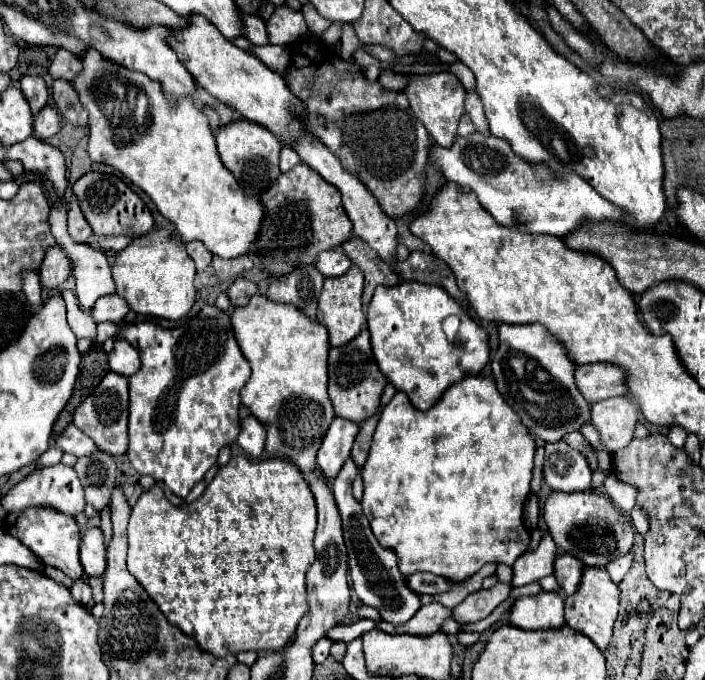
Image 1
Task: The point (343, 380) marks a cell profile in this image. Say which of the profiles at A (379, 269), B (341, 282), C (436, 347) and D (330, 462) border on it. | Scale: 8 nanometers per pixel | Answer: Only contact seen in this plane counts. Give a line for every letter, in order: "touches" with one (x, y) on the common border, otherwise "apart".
A: apart
B: touches (349, 341)
C: touches (374, 356)
D: touches (347, 419)

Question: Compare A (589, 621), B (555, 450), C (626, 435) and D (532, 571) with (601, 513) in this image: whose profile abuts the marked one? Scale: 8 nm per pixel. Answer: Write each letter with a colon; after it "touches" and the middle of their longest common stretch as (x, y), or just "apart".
A: touches (594, 566)
B: touches (572, 492)
C: apart
D: touches (554, 541)

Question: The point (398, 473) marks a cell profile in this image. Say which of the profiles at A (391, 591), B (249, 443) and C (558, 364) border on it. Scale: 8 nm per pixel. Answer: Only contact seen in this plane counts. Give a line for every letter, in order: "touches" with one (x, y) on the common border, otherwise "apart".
A: touches (378, 540)
B: apart
C: touches (511, 407)

